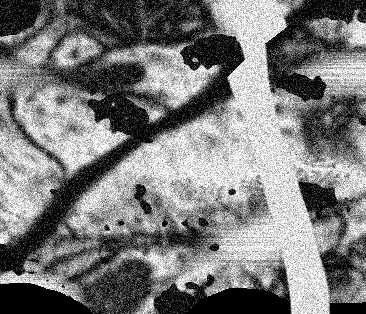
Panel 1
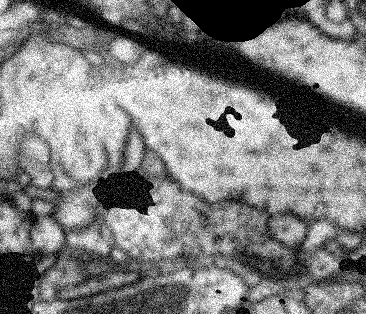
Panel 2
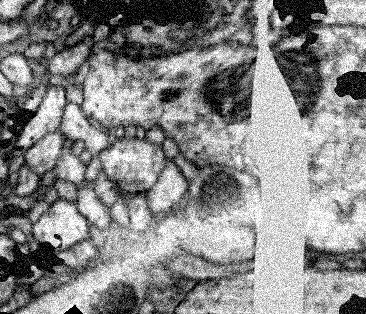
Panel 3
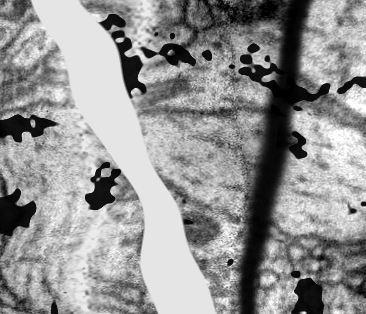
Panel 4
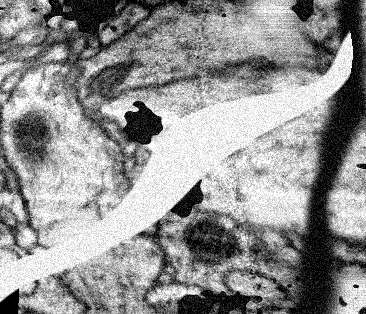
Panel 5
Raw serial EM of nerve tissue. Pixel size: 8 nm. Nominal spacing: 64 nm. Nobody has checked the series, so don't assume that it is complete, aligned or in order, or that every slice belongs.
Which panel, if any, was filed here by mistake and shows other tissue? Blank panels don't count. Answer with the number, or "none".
3

